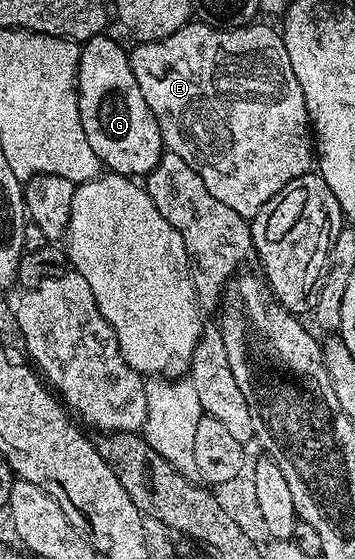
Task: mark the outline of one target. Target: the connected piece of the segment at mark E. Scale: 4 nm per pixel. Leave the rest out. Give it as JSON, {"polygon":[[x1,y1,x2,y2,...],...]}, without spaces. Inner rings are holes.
{"polygon":[[192,20,187,26,178,28,178,32,162,40,141,41,136,44,140,46,131,47,128,55,130,68,134,72,134,80,138,80,138,88,142,88,142,96,146,96,146,104,150,104,150,112,154,112,154,120,158,120,158,128,164,137,165,147,171,153,182,156,182,160,186,160,186,164,190,164,190,168,194,168,194,172,202,176,214,200,222,200,226,208,234,208,238,216,249,220,255,218,257,212,271,198,280,194,282,188,290,184,290,180,298,180,298,176,309,173,314,166,314,135,306,112,302,84,298,84,298,76,294,76,294,68,290,68,290,56,286,56,286,44,281,31,260,25,239,26,237,30,220,30,217,26,207,26,205,22]]}

